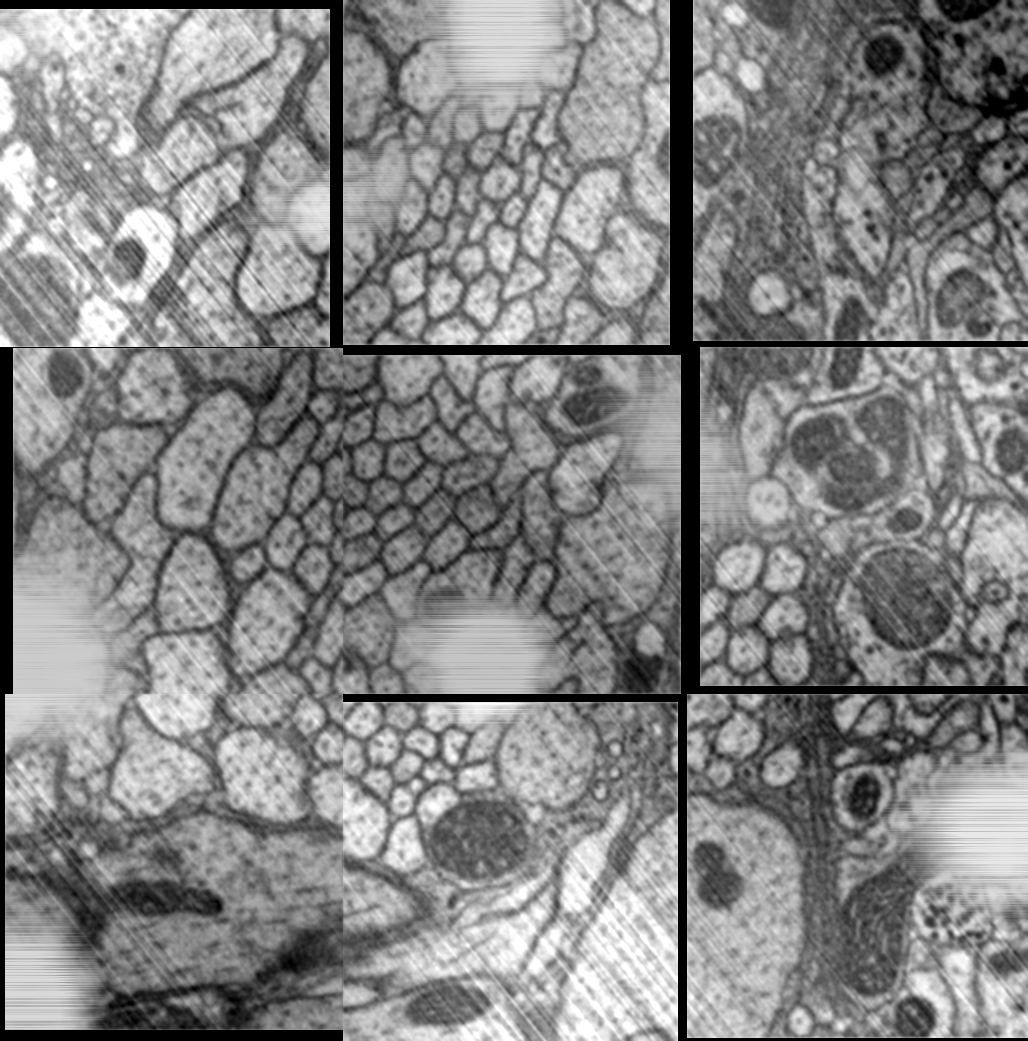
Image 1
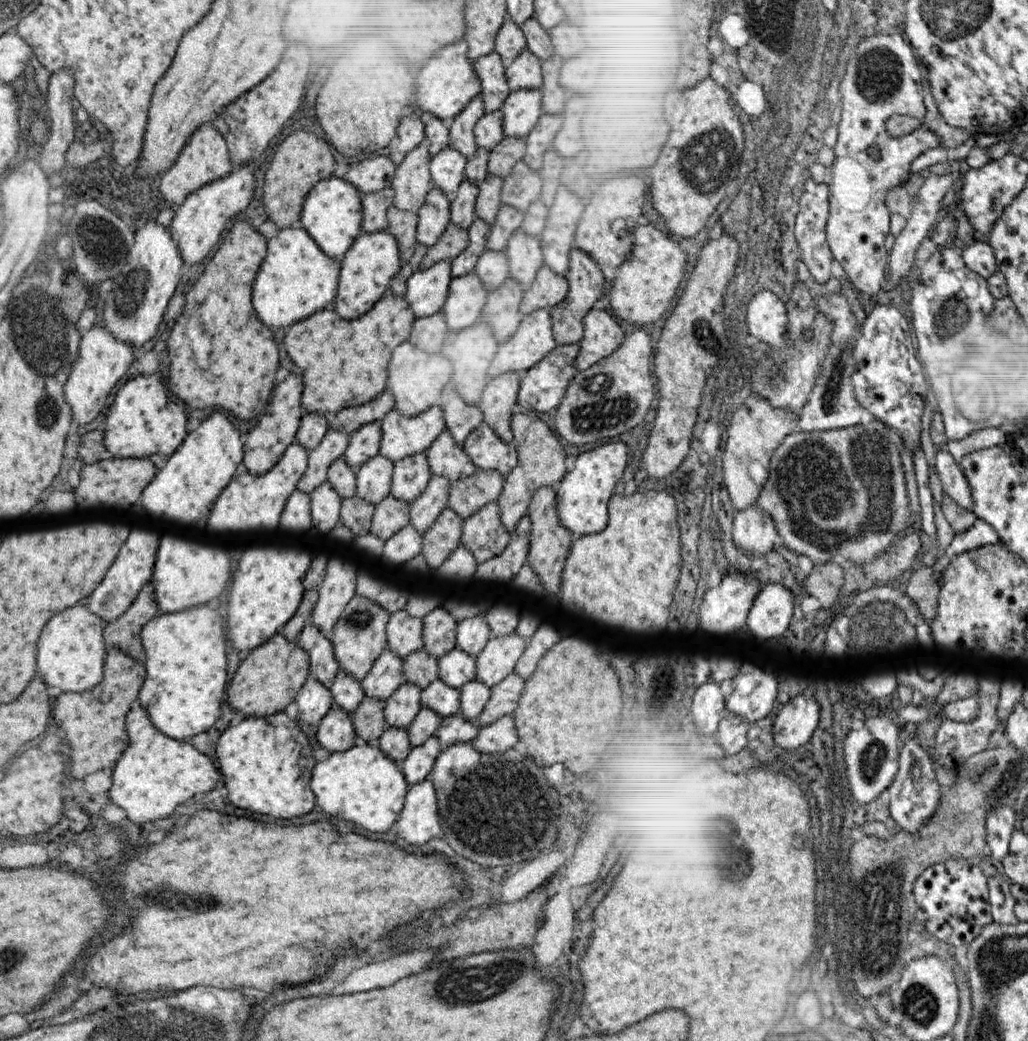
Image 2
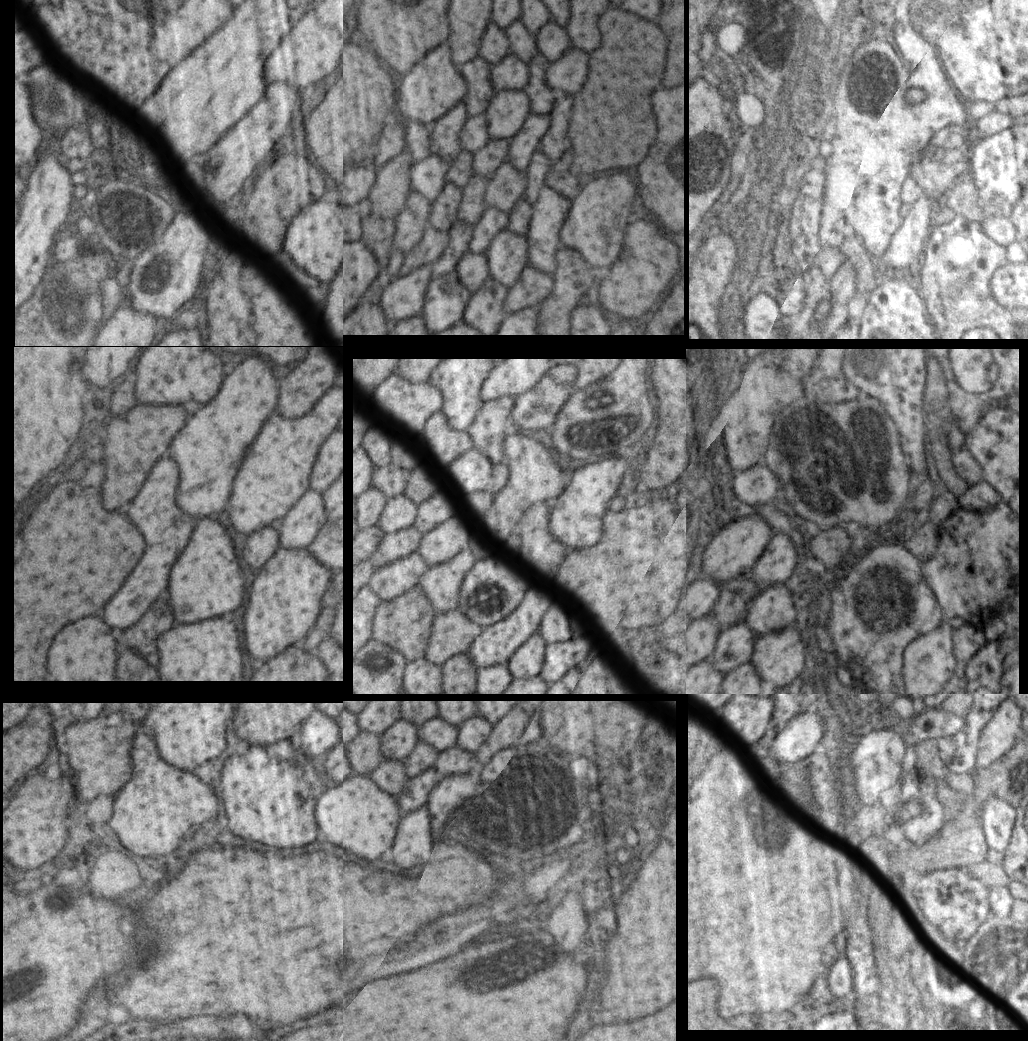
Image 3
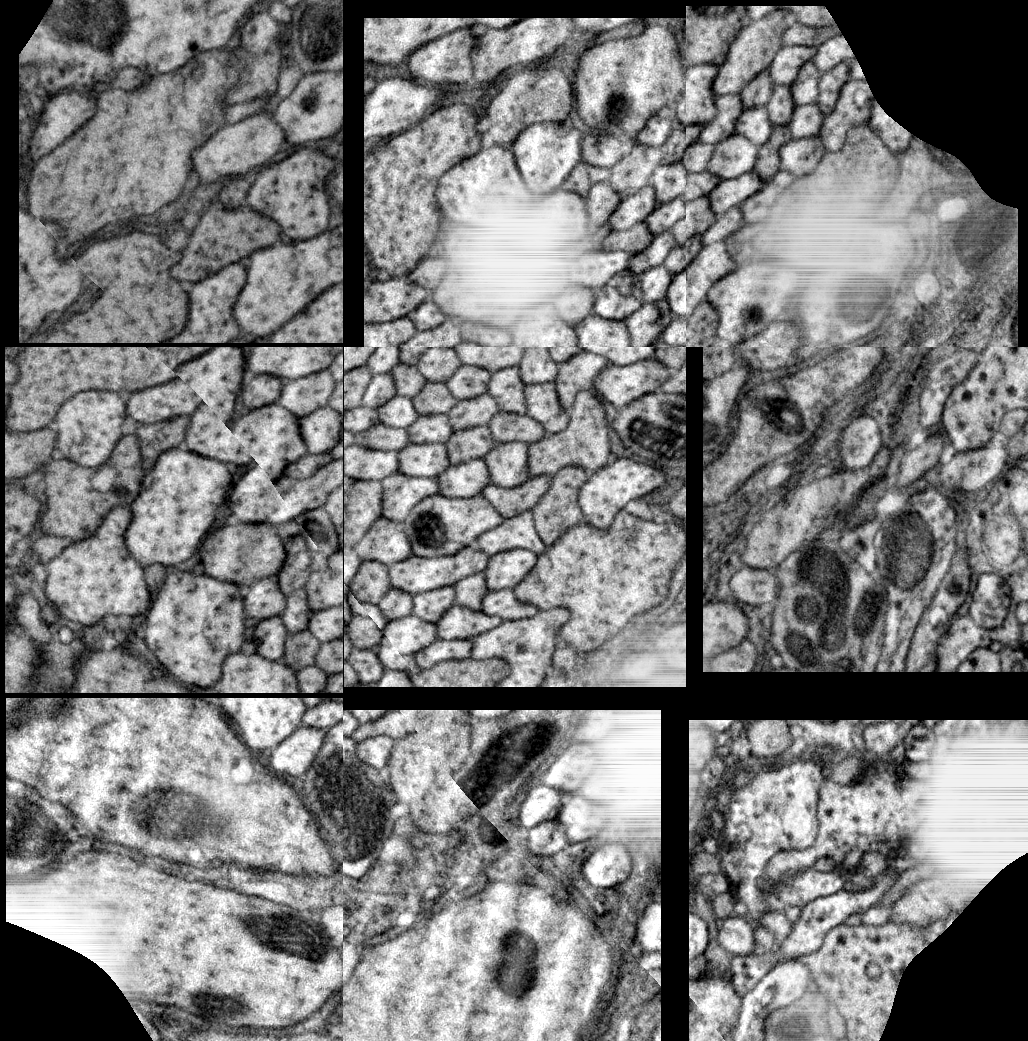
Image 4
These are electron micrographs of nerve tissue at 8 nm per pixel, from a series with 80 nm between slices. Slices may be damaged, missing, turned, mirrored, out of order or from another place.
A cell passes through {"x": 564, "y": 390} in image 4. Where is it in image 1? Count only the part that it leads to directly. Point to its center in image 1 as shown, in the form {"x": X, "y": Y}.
{"x": 490, "y": 394}

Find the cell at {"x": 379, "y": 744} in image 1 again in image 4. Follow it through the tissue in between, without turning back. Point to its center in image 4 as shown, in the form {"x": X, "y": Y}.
{"x": 337, "y": 655}

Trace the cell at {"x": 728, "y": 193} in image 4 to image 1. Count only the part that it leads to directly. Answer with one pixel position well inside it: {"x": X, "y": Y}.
{"x": 517, "y": 134}

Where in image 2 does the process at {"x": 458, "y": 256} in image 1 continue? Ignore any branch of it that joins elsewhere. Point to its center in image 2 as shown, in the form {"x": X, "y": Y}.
{"x": 492, "y": 267}

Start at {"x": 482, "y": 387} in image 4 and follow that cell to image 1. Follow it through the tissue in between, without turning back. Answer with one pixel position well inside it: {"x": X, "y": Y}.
{"x": 402, "y": 459}

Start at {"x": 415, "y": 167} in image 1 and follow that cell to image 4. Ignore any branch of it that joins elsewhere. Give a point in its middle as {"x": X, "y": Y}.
{"x": 670, "y": 182}

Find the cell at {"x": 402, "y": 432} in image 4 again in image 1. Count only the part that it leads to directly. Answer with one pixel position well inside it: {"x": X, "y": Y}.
{"x": 355, "y": 555}

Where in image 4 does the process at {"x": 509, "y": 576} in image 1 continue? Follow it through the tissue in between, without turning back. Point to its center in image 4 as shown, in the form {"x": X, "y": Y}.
{"x": 517, "y": 531}

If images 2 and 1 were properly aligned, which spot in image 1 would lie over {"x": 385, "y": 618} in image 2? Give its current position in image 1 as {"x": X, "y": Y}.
{"x": 374, "y": 663}

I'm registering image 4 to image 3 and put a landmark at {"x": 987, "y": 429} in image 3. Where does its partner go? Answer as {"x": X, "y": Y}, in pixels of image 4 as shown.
{"x": 969, "y": 662}

